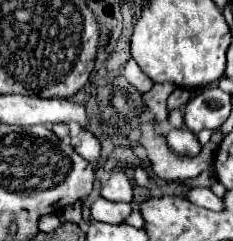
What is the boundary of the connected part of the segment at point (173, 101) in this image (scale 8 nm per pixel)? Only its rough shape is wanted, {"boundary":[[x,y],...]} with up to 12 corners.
{"boundary":[[176,87],[168,97],[168,109],[188,103],[190,91]]}

